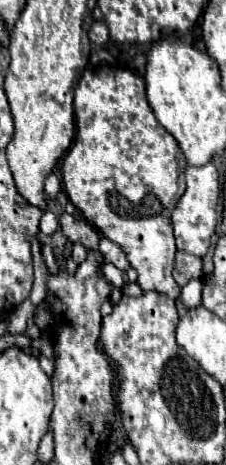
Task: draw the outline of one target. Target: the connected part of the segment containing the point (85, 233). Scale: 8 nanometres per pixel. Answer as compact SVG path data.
M61 215L59 217L59 225L61 225L63 235L71 243L81 243L87 251L97 251L99 233L83 217L77 217L77 215Z

